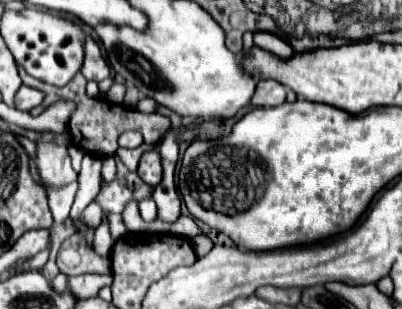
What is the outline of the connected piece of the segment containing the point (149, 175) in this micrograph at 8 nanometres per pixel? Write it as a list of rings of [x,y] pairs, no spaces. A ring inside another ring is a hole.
[[[149,150],[141,156],[141,162],[139,162],[139,168],[137,168],[137,174],[139,178],[149,184],[149,186],[157,186],[161,182],[161,174],[163,174],[163,168],[161,168],[161,156],[157,150]]]

